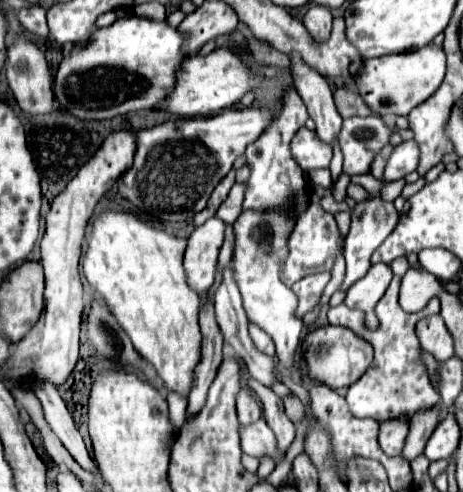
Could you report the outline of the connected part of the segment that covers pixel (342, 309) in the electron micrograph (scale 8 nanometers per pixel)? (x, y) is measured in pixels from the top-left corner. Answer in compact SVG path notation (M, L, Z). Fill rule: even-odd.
M393 277L387 293L381 297L381 301L375 307L375 315L379 317L377 331L365 329L365 325L363 325L365 313L347 309L347 305L343 305L343 303L329 309L331 325L341 325L341 327L351 329L355 335L369 341L375 349L373 363L361 375L361 379L357 383L353 383L347 391L347 403L355 417L371 417L377 421L387 421L387 419L401 417L401 415L413 417L413 413L417 409L439 403L439 393L429 383L427 367L423 365L423 359L421 359L423 347L419 345L417 333L415 333L415 325L423 317L427 317L431 313L439 313L439 297L433 297L429 301L429 305L419 313L405 313L399 305L399 285L401 285L401 279Z

